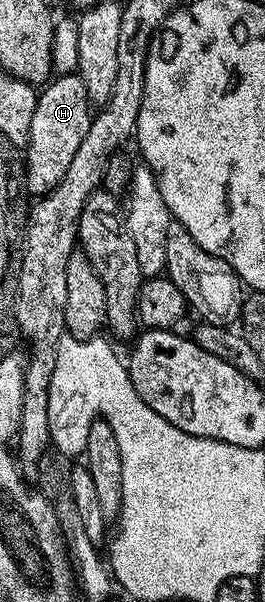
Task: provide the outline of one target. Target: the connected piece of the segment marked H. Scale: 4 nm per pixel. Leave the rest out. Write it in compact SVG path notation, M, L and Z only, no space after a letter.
M71 72L65 77L53 76L39 90L26 146L29 194L50 193L54 187L58 187L58 183L62 183L70 162L74 160L74 151L78 151L78 143L82 143L86 131L90 131L94 106L88 99L86 83L79 72Z

